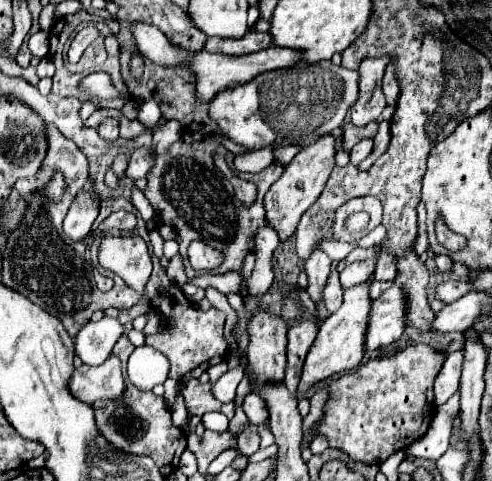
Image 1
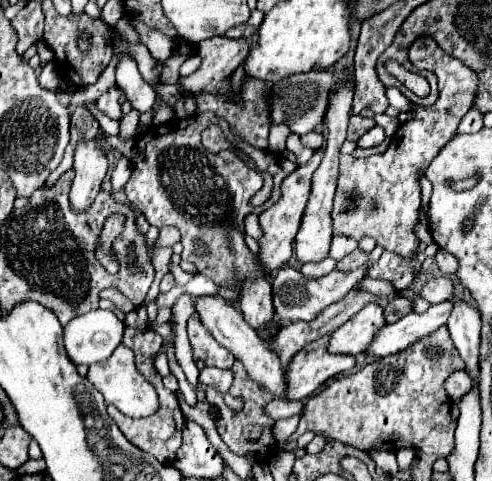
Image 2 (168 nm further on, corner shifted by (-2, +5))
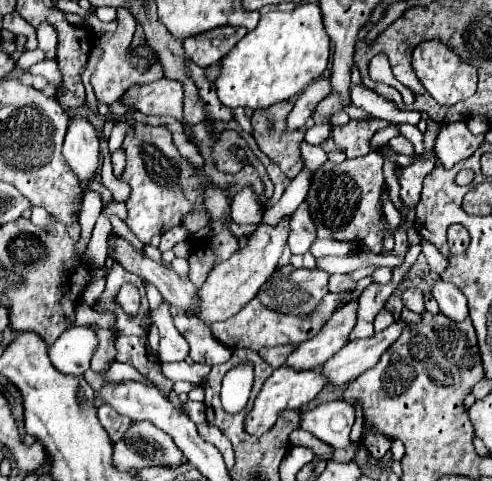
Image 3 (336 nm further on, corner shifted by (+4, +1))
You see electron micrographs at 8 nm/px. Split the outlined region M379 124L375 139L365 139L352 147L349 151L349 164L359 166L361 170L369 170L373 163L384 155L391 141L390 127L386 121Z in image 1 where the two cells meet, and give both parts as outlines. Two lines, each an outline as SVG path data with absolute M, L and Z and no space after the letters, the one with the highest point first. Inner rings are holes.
M381 121L379 124L378 133L373 139L373 151L368 158L360 162L359 168L361 170L369 170L389 147L391 141L389 122Z
M365 139L352 147L349 151L349 164L359 166L361 161L368 158L373 151L373 140Z

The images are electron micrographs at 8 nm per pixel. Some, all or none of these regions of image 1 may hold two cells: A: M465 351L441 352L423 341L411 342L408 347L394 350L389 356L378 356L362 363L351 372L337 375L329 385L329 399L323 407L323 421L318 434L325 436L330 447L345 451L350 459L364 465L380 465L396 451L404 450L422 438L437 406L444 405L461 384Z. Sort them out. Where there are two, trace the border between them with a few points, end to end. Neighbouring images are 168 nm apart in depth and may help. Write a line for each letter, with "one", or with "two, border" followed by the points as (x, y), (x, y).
A: two, border (446, 353), (432, 383), (432, 400), (435, 407)

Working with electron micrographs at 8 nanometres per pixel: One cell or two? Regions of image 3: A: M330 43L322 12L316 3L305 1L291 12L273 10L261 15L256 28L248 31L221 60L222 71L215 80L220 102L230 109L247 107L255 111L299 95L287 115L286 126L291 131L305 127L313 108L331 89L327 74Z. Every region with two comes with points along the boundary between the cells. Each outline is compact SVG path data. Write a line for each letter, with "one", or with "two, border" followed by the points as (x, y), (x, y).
A: two, border (326, 74), (312, 81), (298, 94)

